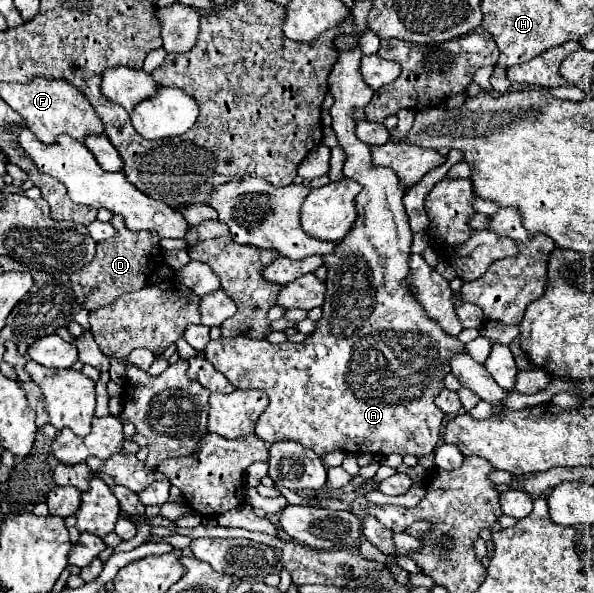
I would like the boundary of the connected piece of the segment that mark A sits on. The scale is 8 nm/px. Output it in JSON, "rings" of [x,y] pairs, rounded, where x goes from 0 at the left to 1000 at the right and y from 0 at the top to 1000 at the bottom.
{"rings":[[[566,74],[562,84],[569,88],[569,101],[552,128],[556,159],[562,162],[562,179],[556,185],[559,216],[572,246],[582,253],[579,297],[599,304],[609,314],[609,324],[599,331],[603,368],[593,388],[566,411],[566,422],[545,435],[552,452],[549,506],[542,516],[545,540],[532,546],[532,556],[512,580],[455,580],[451,573],[428,573],[418,567],[367,570],[350,577],[343,600],[397,656],[434,654],[451,664],[455,681],[431,712],[431,732],[451,749],[468,742],[495,742],[508,745],[515,755],[525,755],[535,769],[562,759],[589,766],[623,762],[640,769],[657,762],[673,769],[717,769],[731,762],[741,742],[741,718],[747,705],[747,698],[734,688],[731,671],[741,664],[744,641],[758,627],[761,597],[774,597],[785,587],[771,570],[751,563],[734,540],[721,536],[707,509],[697,506],[694,486],[687,482],[694,388],[677,344],[680,320],[673,317],[663,287],[626,280],[623,246],[606,239],[596,226],[596,189],[613,182],[630,159],[620,152],[606,125],[609,88],[603,78],[569,84]]]}

